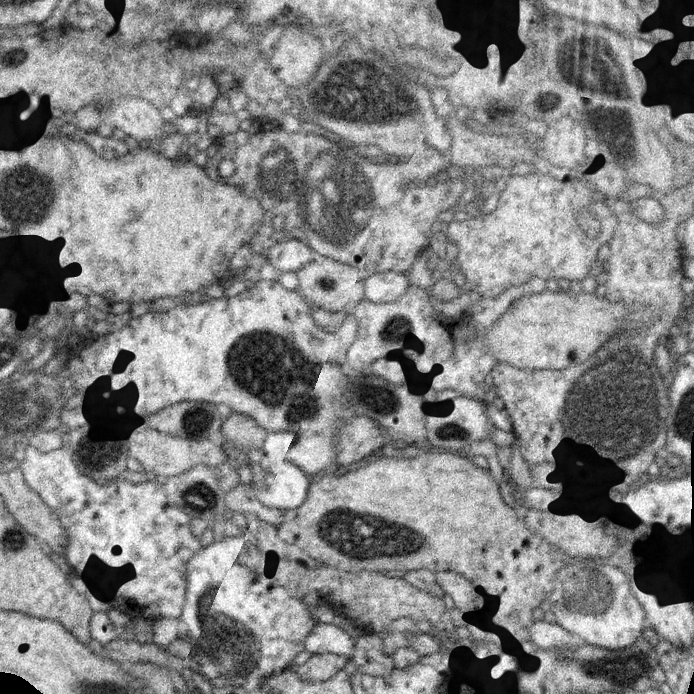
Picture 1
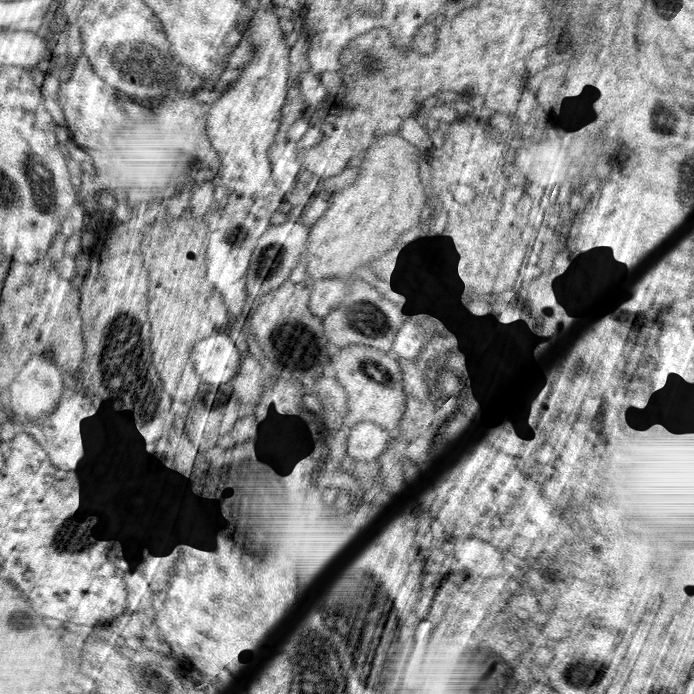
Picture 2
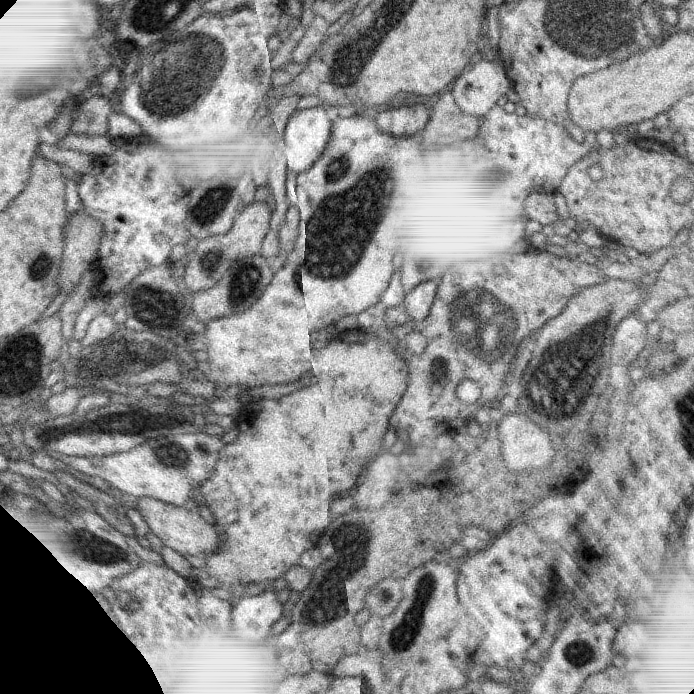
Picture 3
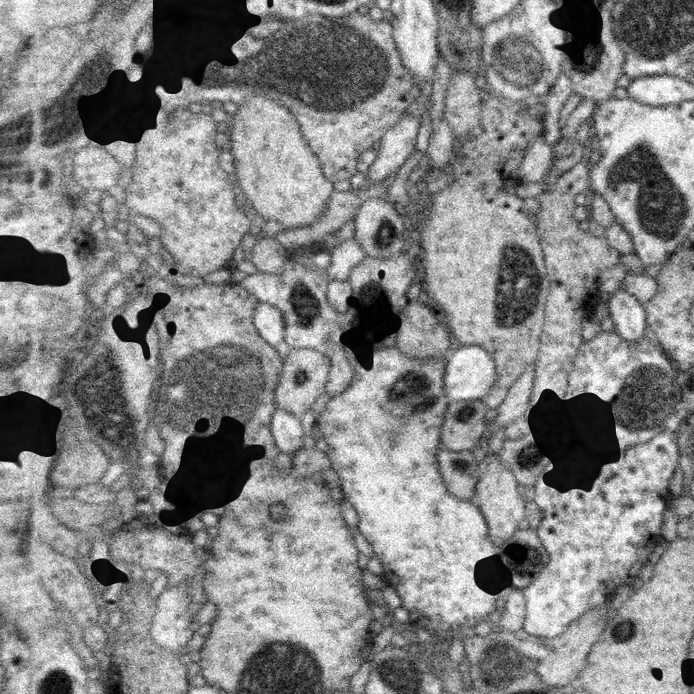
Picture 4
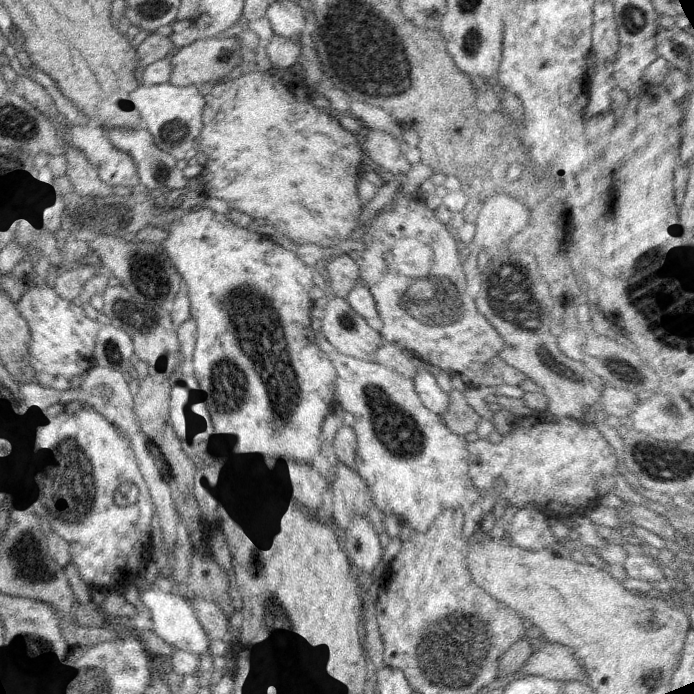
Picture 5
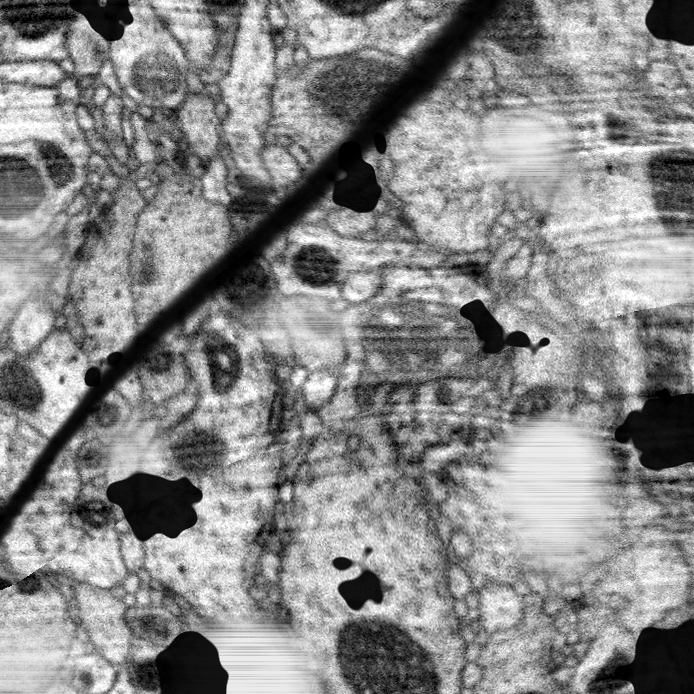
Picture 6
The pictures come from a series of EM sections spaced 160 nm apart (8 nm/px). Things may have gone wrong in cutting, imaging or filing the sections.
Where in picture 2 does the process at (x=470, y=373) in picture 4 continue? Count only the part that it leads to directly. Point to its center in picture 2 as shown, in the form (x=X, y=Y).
(x=215, y=357)

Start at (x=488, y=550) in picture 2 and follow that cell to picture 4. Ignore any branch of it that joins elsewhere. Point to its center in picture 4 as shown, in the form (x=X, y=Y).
(x=170, y=627)

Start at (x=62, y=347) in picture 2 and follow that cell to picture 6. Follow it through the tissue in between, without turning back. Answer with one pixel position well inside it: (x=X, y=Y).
(x=2, y=286)

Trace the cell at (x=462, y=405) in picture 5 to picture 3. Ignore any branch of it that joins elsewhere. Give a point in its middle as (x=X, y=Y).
(x=541, y=208)

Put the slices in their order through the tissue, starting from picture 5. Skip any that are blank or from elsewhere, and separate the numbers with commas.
5, 3, 1, 4, 6, 2

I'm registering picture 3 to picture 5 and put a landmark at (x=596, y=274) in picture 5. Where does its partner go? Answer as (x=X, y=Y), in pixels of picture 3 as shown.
(x=642, y=408)

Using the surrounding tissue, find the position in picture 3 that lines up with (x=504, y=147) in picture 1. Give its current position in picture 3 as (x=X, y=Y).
(x=664, y=288)

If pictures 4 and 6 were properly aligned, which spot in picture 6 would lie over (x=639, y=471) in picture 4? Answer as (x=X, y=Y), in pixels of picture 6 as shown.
(x=16, y=457)

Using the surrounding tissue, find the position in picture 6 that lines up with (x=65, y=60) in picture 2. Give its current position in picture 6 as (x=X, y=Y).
(x=103, y=87)

